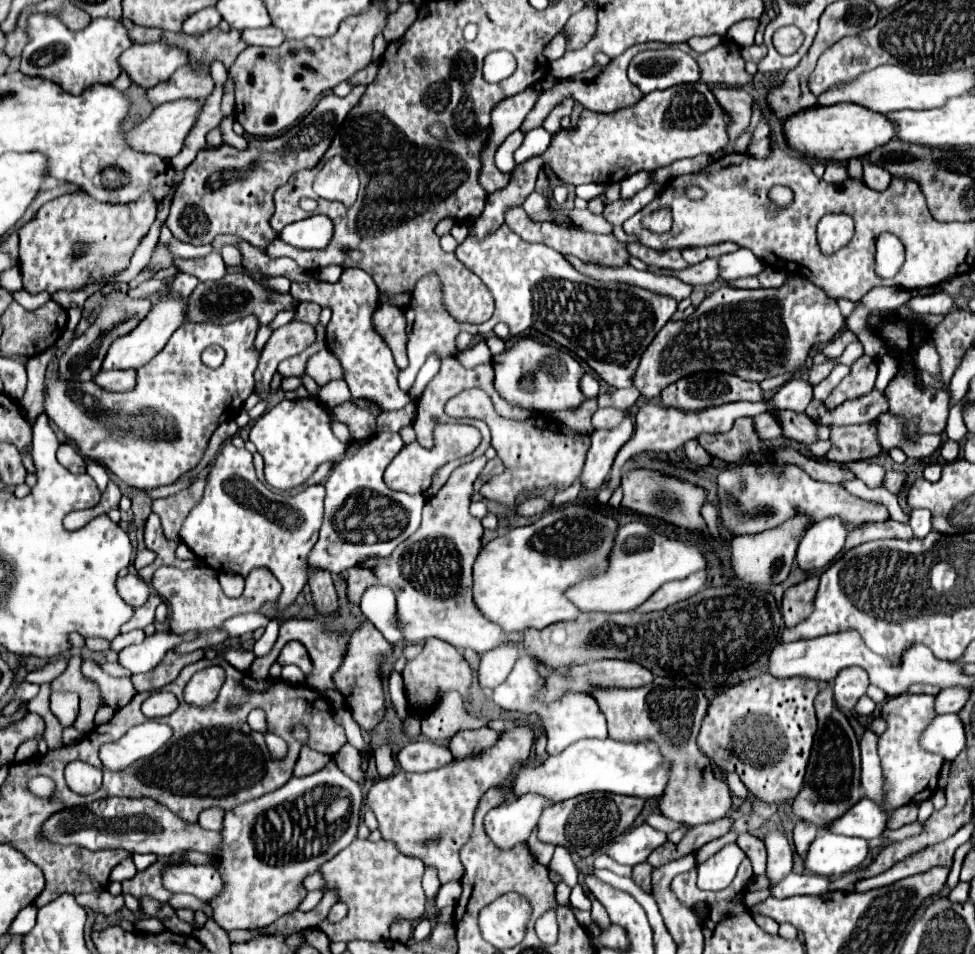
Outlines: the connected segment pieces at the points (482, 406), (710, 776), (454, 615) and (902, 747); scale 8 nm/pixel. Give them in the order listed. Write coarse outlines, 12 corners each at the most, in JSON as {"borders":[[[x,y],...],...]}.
{"borders":[[[476,390],[446,414],[480,418],[506,472],[480,488],[512,508],[522,490],[564,490],[588,436],[554,418],[500,418]],[[670,678],[592,688],[614,740],[656,740],[672,764],[668,842],[732,808],[696,736],[708,700]],[[480,456],[426,502],[418,532],[348,570],[348,596],[394,590],[408,644],[478,656],[524,646],[478,610]],[[932,694],[880,708],[886,802],[896,810],[938,790],[944,758],[920,746]]]}

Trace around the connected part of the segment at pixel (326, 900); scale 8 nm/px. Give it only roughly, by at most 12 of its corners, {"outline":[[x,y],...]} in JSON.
{"outline":[[324,894],[310,912],[294,910],[262,928],[262,934],[292,934],[314,928],[328,916],[336,896]]}

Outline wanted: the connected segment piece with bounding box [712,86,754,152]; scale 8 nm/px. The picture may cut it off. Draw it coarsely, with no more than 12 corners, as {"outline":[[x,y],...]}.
{"outline":[[738,86],[712,92],[732,120],[728,152],[750,122],[754,98]]}

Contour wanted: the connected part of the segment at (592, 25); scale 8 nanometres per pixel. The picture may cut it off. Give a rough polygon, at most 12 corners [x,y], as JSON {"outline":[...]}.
{"outline":[[586,2],[584,10],[568,20],[572,34],[568,48],[586,46],[596,30],[596,2]]}

